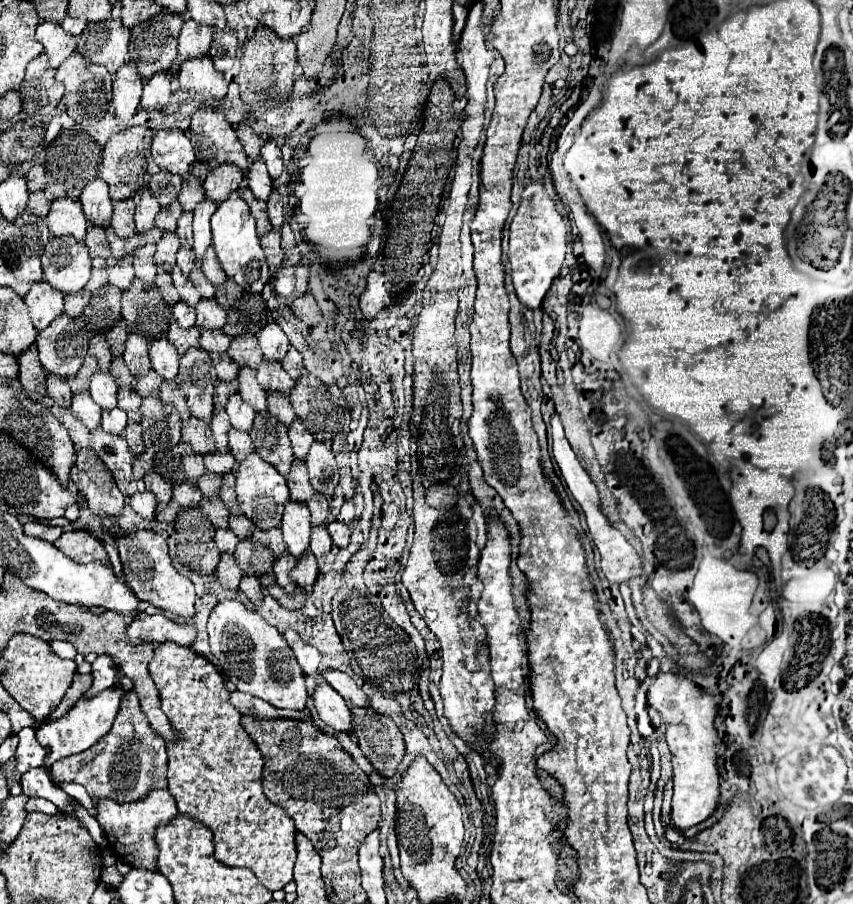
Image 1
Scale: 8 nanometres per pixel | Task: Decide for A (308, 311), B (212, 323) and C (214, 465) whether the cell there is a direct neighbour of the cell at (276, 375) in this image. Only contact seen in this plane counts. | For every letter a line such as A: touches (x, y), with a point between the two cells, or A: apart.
A: apart
B: apart
C: apart

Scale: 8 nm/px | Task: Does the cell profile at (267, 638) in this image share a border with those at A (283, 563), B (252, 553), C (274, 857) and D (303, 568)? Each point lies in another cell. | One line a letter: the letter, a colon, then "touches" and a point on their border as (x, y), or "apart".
A: apart
B: apart
C: touches (219, 670)
D: apart

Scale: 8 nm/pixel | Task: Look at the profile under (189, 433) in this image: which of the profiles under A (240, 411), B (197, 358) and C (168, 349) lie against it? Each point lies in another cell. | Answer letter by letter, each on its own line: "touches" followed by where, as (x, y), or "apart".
A: apart
B: touches (200, 420)
C: apart

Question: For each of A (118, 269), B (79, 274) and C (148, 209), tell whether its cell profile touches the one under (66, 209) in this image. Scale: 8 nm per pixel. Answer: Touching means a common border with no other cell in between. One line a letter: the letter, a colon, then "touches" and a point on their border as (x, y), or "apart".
A: apart
B: touches (67, 236)
C: apart

